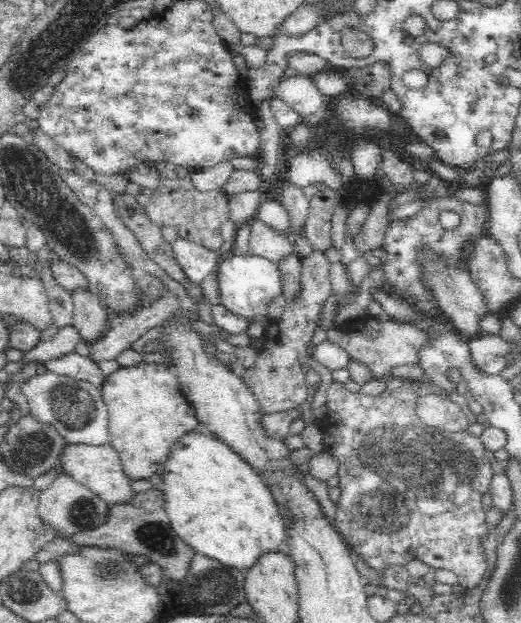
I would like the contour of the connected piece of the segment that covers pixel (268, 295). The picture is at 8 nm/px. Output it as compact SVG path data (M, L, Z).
M230 253L219 265L219 290L222 304L235 315L247 319L261 318L267 313L267 305L283 293L281 273L277 263L255 255Z

